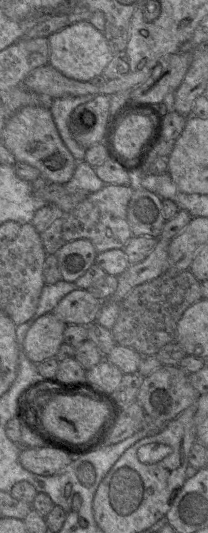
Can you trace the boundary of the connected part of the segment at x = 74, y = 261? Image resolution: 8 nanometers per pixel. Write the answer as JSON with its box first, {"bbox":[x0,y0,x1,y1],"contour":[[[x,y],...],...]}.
{"bbox":[56,239,97,282],"contour":[[[88,239],[64,242],[56,253],[62,279],[75,282],[94,264],[97,254]]]}

